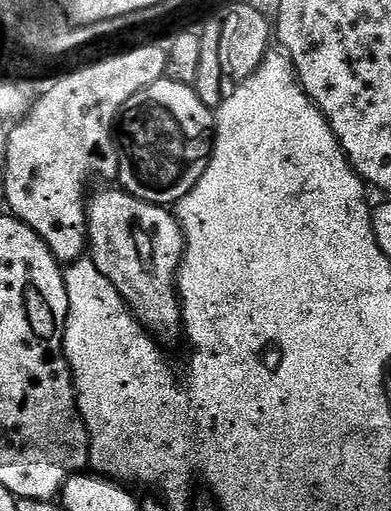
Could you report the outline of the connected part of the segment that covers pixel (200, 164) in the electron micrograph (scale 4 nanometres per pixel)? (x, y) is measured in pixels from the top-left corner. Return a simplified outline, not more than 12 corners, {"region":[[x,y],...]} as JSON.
{"region":[[169,77],[117,123],[118,185],[174,207],[201,180],[212,107]]}

